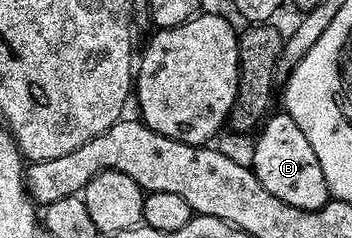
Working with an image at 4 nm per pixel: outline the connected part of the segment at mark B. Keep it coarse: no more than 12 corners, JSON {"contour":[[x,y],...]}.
{"contour":[[286,111],[268,115],[249,164],[269,194],[327,204],[321,162]]}

